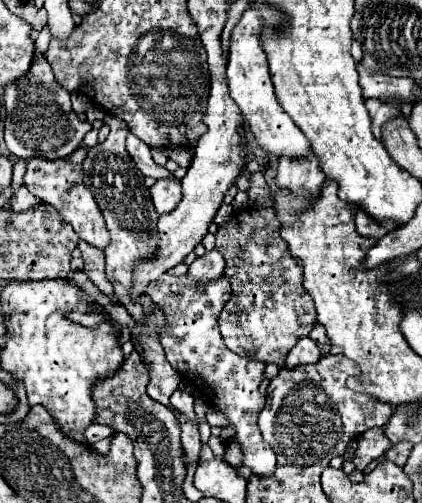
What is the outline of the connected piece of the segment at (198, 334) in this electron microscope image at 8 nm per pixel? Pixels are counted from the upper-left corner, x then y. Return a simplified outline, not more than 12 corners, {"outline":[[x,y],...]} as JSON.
{"outline":[[222,275],[144,293],[166,315],[168,363],[230,419],[244,465],[276,469],[256,425],[266,363],[230,351]]}

